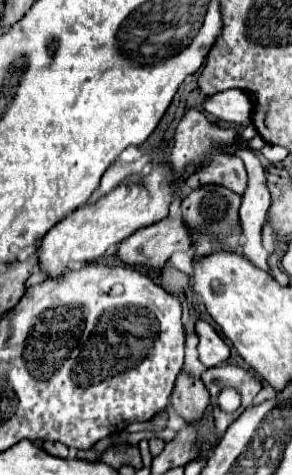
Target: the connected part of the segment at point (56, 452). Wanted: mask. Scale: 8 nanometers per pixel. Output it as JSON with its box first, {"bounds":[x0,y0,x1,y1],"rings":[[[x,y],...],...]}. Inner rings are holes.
{"bounds":[42,441,68,459],"rings":[[[46,441],[46,443],[42,443],[42,449],[44,449],[46,453],[50,453],[50,455],[54,455],[54,457],[62,457],[62,459],[68,457],[68,447],[66,447],[66,445],[60,445],[60,443],[50,443],[50,441]]]}

